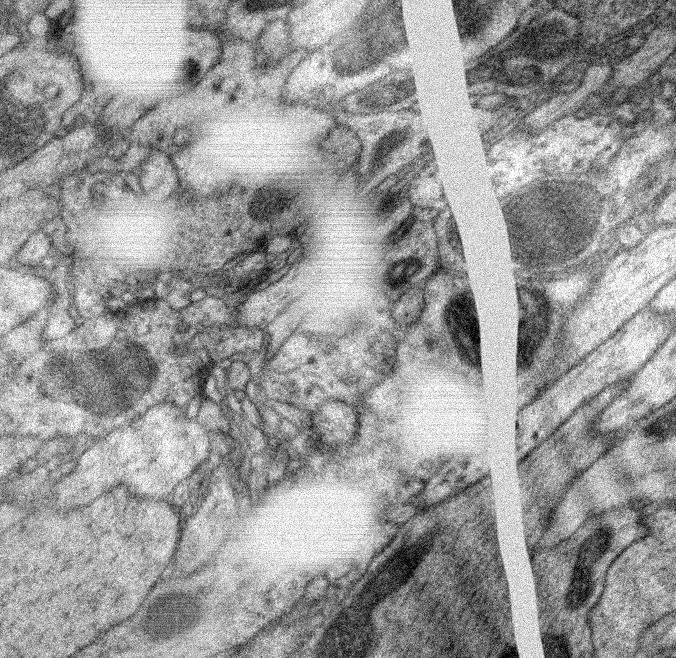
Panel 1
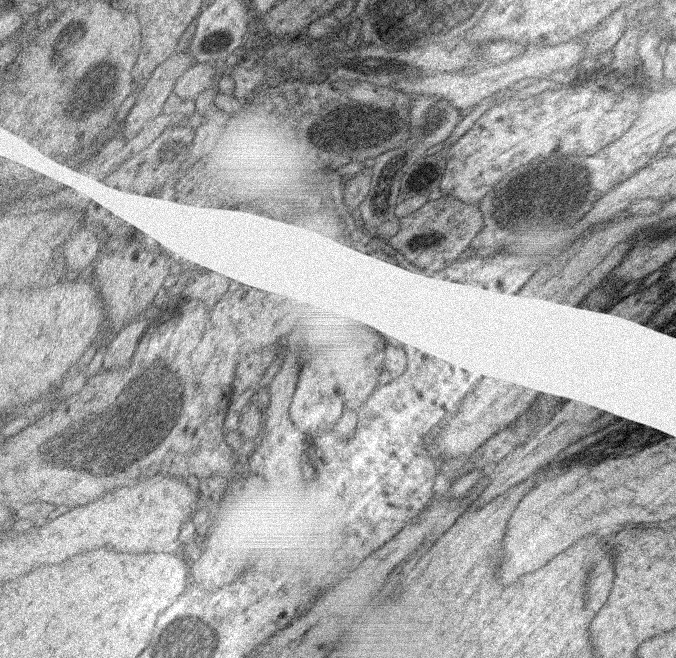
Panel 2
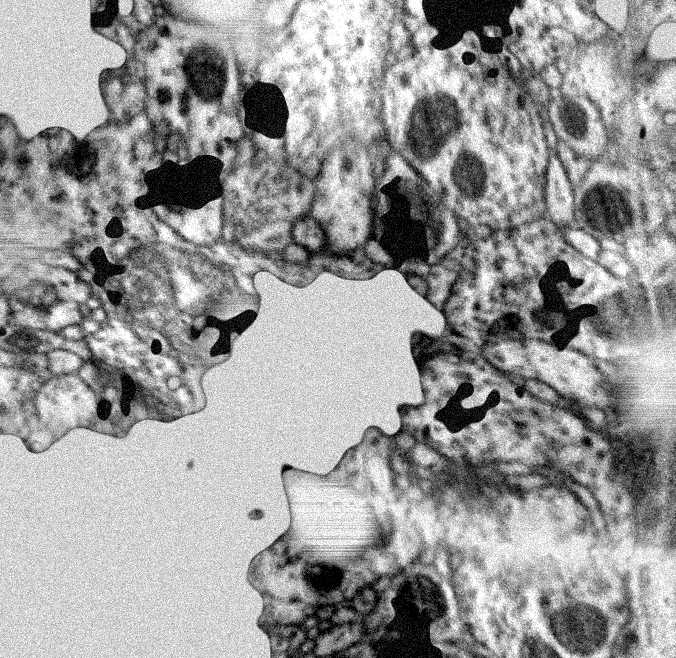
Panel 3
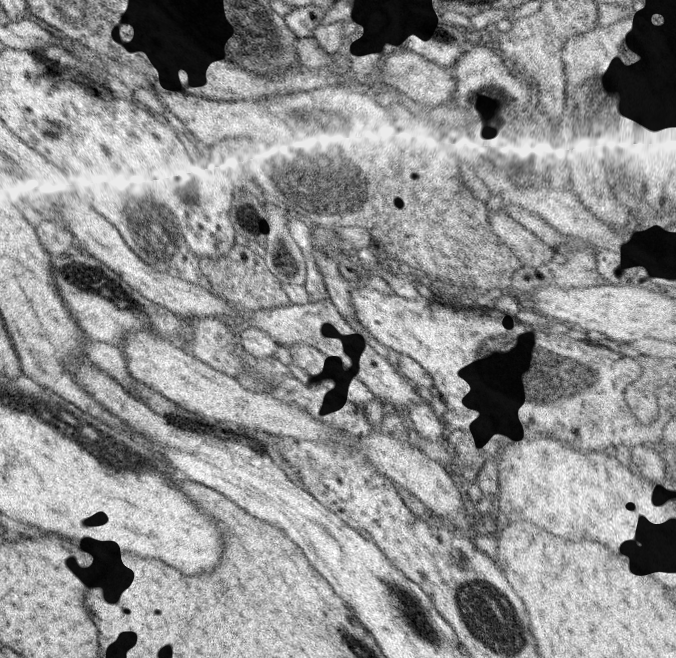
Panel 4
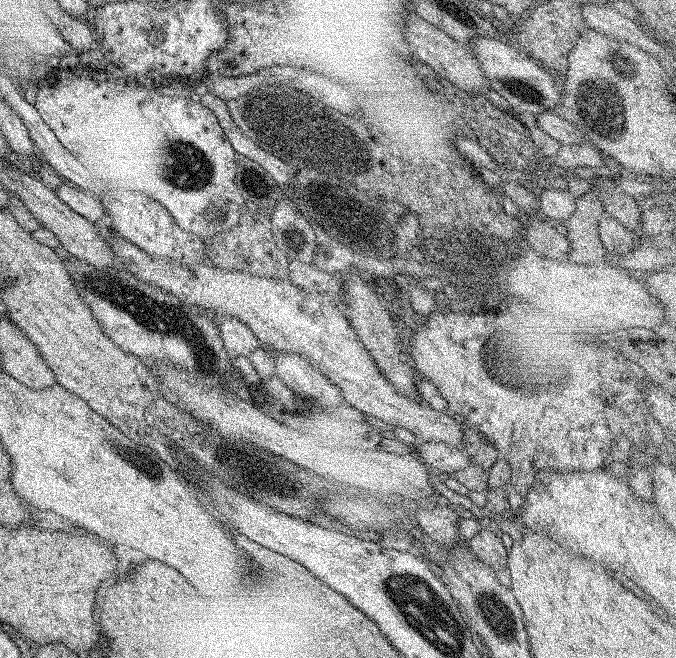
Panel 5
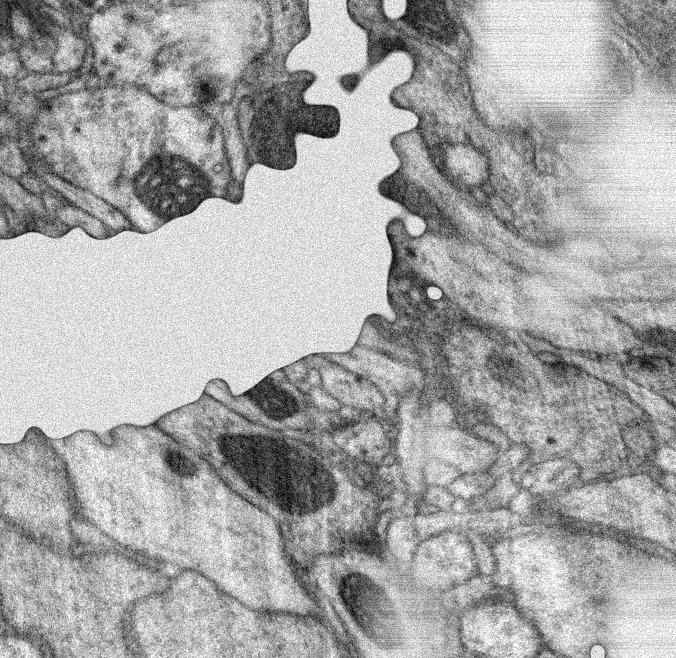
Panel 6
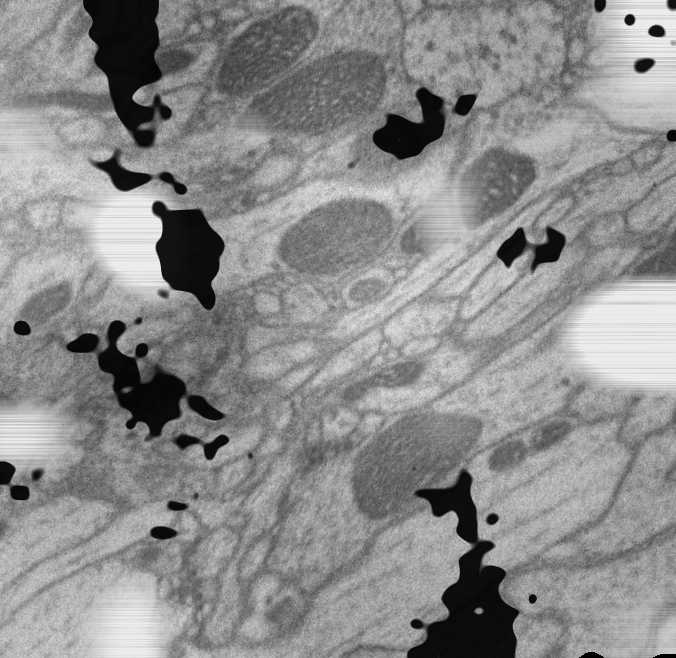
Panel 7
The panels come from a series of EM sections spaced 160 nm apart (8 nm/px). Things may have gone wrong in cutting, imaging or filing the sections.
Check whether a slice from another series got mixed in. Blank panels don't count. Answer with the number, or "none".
3

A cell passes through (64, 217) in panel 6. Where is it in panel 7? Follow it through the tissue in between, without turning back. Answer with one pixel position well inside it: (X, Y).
(559, 210)

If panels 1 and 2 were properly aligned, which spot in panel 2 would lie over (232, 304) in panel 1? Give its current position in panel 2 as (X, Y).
(258, 302)

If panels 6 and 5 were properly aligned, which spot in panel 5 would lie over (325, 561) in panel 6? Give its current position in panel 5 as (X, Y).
(353, 564)

